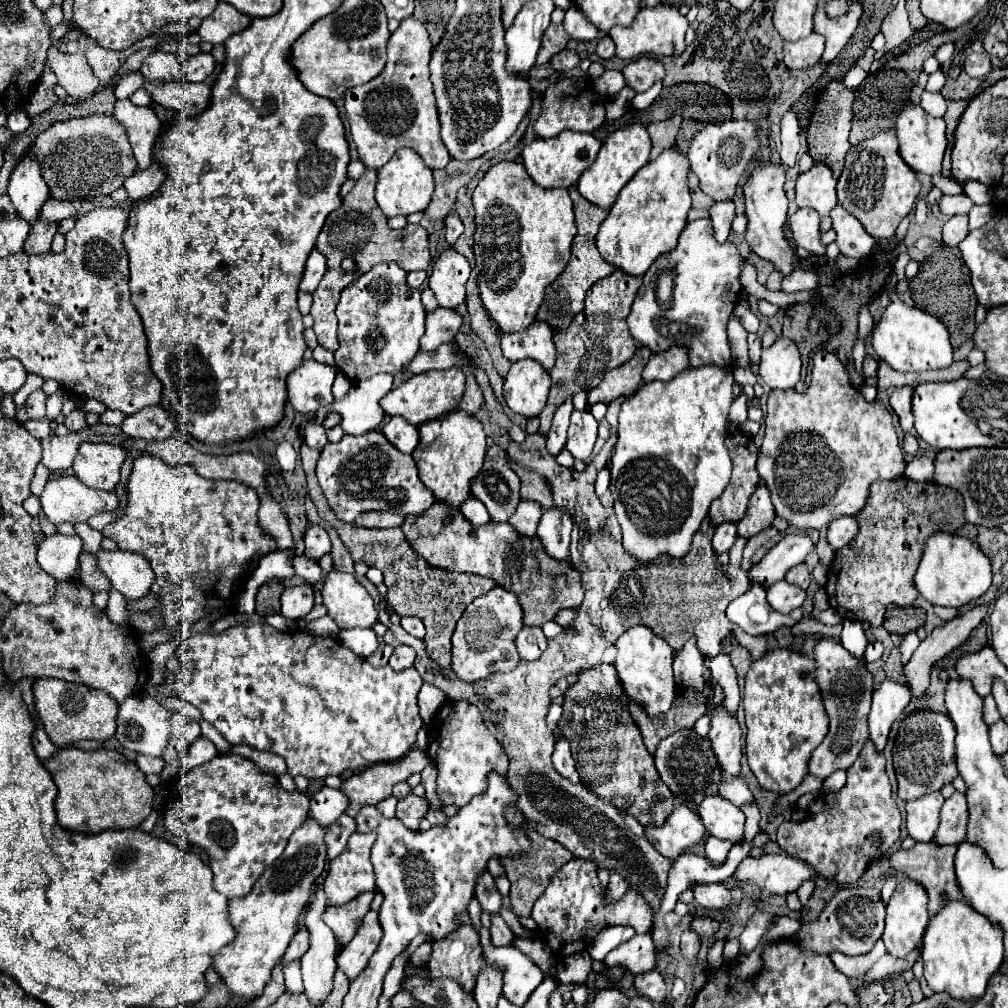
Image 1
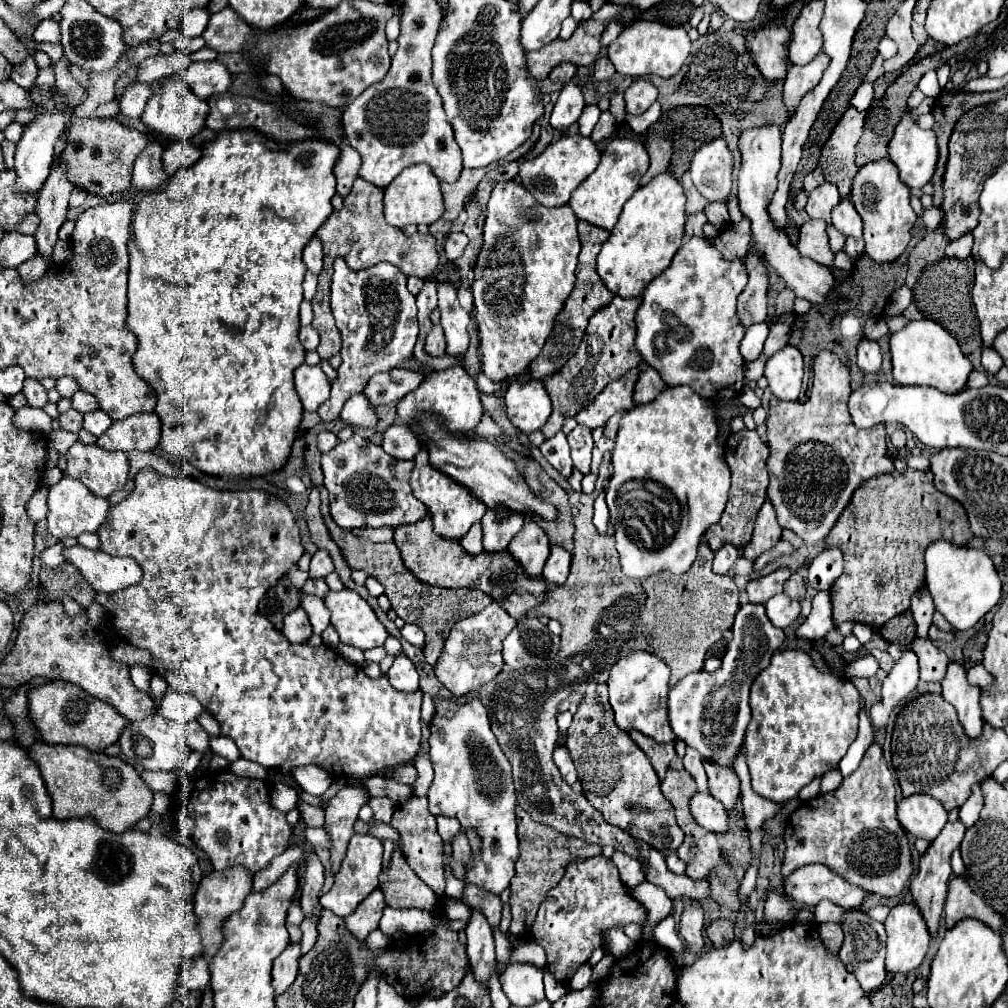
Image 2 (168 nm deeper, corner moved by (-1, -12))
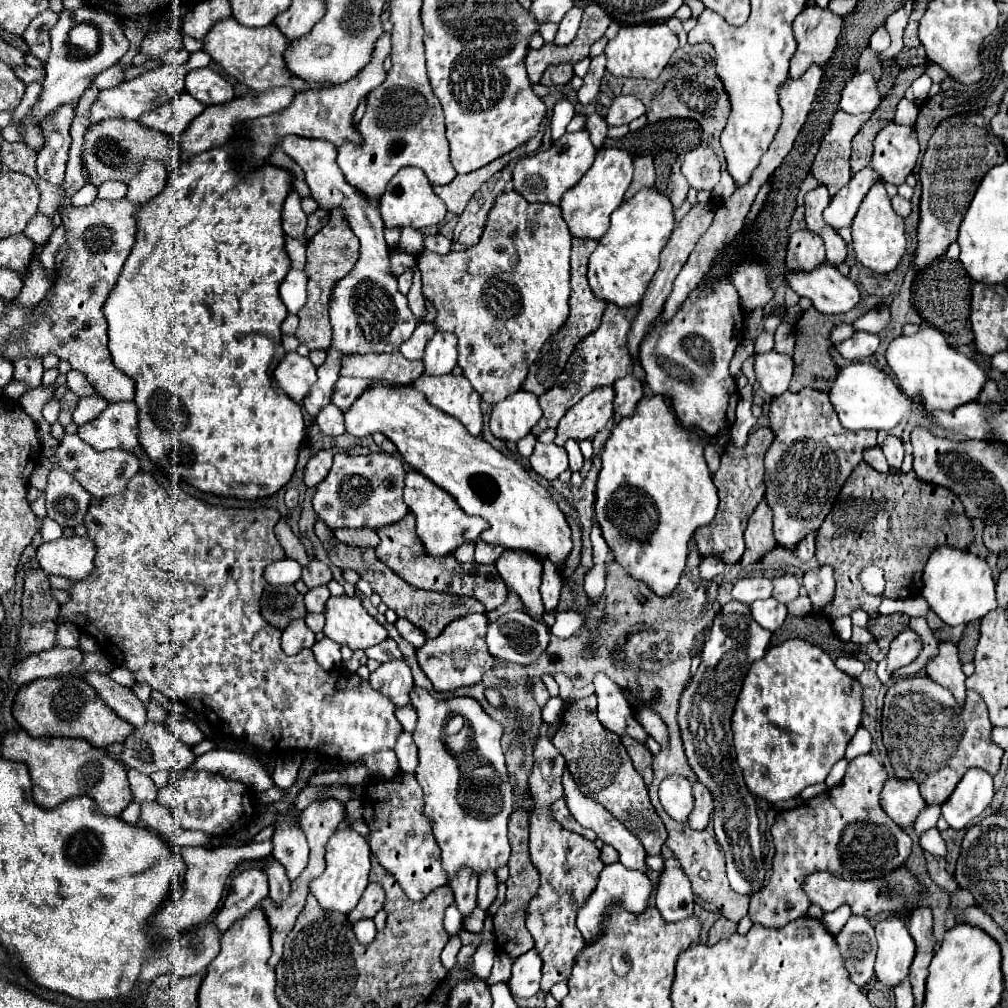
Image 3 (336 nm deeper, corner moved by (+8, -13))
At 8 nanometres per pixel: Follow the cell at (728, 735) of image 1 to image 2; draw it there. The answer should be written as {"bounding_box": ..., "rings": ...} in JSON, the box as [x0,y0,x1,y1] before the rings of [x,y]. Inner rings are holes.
{"bounding_box":[703,760,739,810],"rings":[[[713,760],[703,762],[707,778],[709,778],[709,788],[713,798],[717,798],[721,804],[725,804],[727,810],[733,810],[739,798],[739,778],[737,774],[721,764],[715,764]]]}

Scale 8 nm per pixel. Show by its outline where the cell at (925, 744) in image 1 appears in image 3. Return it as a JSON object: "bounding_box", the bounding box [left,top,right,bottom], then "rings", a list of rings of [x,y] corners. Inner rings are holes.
{"bounding_box":[882,675,1004,805],"rings":[[[914,675],[902,681],[896,681],[884,697],[882,735],[884,735],[884,745],[888,751],[890,763],[898,777],[912,777],[920,785],[920,795],[930,805],[942,805],[970,767],[978,767],[990,775],[998,773],[1004,749],[992,743],[990,731],[992,731],[992,725],[988,719],[986,703],[972,689],[966,691],[964,705],[958,705],[954,695],[948,689],[940,687],[926,675]]]}

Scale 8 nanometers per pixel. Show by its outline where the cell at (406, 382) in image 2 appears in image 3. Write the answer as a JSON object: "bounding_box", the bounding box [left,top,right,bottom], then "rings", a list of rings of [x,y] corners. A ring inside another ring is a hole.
{"bounding_box":[332,377,368,409],"rings":[[[340,377],[334,385],[332,391],[332,403],[338,409],[348,409],[352,405],[352,401],[356,397],[360,397],[360,393],[366,389],[368,379],[356,379],[356,377]]]}

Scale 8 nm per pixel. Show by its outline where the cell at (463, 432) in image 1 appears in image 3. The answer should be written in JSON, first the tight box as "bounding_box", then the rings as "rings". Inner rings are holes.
{"bounding_box":[404,471,484,557],"rings":[[[410,471],[406,475],[404,503],[416,515],[416,535],[420,537],[424,549],[428,553],[432,553],[432,557],[452,555],[460,545],[474,543],[480,537],[480,533],[484,531],[484,519],[482,517],[466,515],[444,489],[440,489],[438,485],[428,481],[428,477],[424,477],[422,473]]]}

